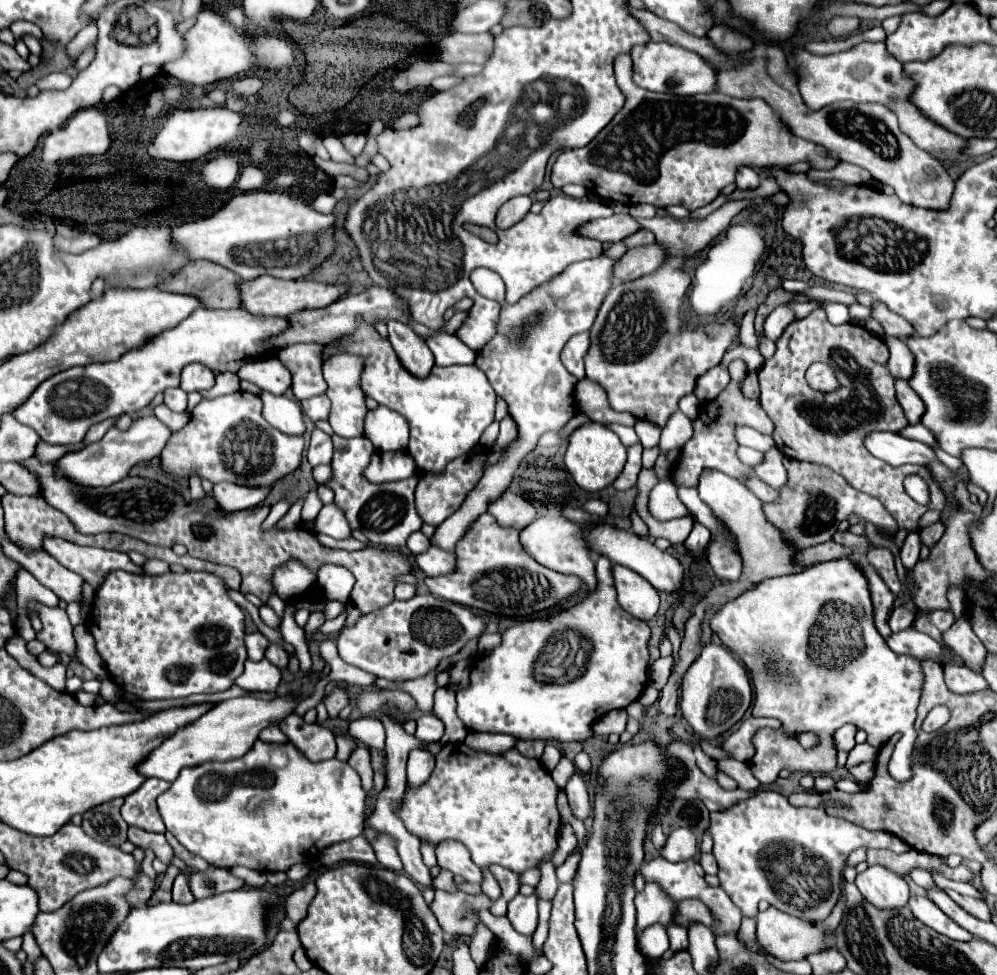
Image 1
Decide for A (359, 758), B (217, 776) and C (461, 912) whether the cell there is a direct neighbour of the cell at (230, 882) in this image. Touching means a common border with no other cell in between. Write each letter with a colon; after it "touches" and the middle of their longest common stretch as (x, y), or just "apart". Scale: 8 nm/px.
A: apart
B: touches (218, 866)
C: apart

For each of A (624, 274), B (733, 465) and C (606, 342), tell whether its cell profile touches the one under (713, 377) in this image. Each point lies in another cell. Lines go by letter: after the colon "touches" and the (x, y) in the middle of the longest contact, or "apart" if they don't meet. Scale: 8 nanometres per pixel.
A: apart
B: touches (727, 384)
C: touches (702, 375)

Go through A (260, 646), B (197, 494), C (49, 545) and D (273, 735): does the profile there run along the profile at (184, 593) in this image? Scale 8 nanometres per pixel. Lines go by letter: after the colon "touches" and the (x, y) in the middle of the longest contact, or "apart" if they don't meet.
A: touches (245, 645)
B: apart
C: touches (118, 569)
D: apart

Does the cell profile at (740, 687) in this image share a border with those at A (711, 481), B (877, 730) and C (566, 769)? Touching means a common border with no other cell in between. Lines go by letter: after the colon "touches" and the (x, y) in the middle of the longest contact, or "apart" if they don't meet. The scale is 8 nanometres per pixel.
A: touches (684, 675)
B: touches (736, 656)
C: apart

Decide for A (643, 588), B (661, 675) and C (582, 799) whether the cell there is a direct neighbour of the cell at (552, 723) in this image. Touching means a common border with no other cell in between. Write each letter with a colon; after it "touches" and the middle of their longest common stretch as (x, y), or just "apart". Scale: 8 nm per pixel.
A: touches (619, 603)
B: touches (647, 673)
C: apart

